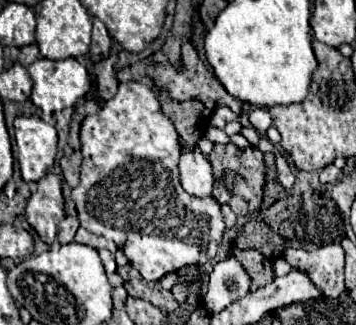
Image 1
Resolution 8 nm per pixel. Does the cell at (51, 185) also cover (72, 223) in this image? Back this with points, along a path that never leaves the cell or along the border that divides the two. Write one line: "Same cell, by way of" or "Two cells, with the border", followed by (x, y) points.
Two cells, with the border (57, 243), (56, 230), (58, 228), (58, 224), (66, 217), (66, 215)

